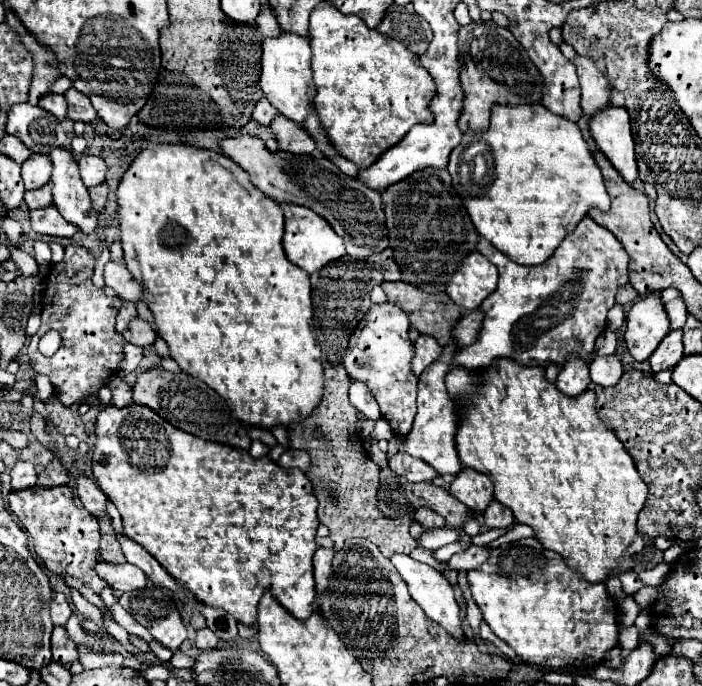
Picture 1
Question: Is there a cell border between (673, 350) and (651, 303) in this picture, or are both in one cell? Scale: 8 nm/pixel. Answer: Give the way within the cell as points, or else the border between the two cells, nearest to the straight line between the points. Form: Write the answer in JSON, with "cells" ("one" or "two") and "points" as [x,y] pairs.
{"cells":"two","points":[[648,360],[670,330]]}

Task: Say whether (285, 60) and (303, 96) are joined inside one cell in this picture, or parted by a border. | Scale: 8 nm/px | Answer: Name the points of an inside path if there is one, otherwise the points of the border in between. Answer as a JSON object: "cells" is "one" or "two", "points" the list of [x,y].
{"cells":"one","points":[[285,75],[301,92]]}

